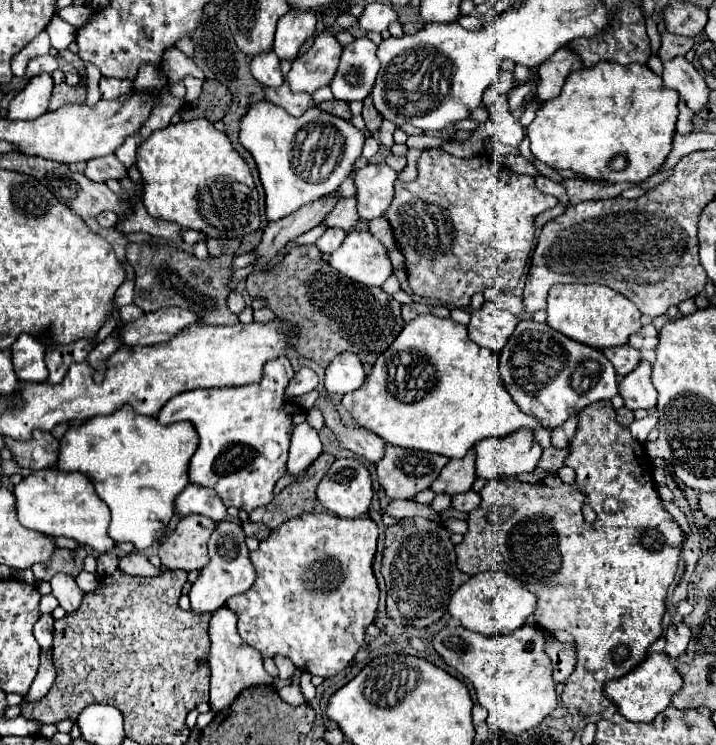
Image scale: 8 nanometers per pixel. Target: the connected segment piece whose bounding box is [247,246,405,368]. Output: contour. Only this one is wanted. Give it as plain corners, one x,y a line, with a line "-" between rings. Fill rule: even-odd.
317,246
293,248
273,270
257,274
257,278
249,274
247,292
251,298
263,298
265,308
275,316
297,326
293,348
321,368
341,352
353,352
363,364
373,366
405,326
401,306
389,294
333,274
333,268
321,260

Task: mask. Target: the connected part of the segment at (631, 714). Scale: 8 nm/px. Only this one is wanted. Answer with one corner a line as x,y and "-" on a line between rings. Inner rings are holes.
651,652
647,654
647,660
643,660
639,666
635,666
629,674
617,680
607,682
607,696
619,706
619,712
633,722
649,722
659,712
663,712
671,704
671,696
681,688
683,678
679,676
675,662
667,658
665,652

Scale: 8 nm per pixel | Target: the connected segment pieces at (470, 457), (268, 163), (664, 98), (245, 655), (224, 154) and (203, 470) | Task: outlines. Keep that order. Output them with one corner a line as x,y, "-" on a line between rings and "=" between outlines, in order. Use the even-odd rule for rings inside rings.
471,450
465,458
461,460
449,460
447,466
441,470
439,478
431,484
431,490
435,494
463,494
471,490
475,482
475,452
=
263,100
255,106
249,108
249,112
243,116
241,120
241,130
239,130
239,140
241,144
253,154
257,168
259,168
259,176
265,188
265,204
267,204
267,218
273,220
281,220
285,216
289,216
291,212
295,212
297,208
301,208
303,204
317,200
319,196
325,196
327,192
333,192
339,188
339,184
351,174
351,164
361,156
361,148
365,142
365,136
347,120
339,120
337,116
331,116
327,112
319,112
319,108
311,108
307,114
293,118
289,116
283,108
275,106
269,100
-
307,124
331,124
337,130
337,136
341,138
341,148
337,152
337,160
331,160
331,176
323,176
321,180
303,180
295,174
293,166
291,166
291,156
293,156
293,140
295,134
305,128
=
599,62
595,64
595,68
571,72
561,94
539,108
535,120
527,128
527,136
531,140
531,154
539,162
555,170
573,170
577,174
585,174
587,178
605,180
609,184
641,184
663,168
673,148
675,122
679,114
677,104
679,94
675,90
667,90
661,76
651,72
647,66
621,66
611,62
=
219,608
219,612
215,612
209,622
209,638
211,638
211,650
209,650
211,700
209,704
213,712
229,708
241,690
249,686
261,686
261,684
273,682
273,678
263,668
263,658
259,656
259,652
253,652
253,648
247,648
247,644
243,644
235,624
237,624
237,616
229,608
=
197,118
153,132
137,150
137,166
143,178
143,204
151,216
203,232
209,238
243,238
259,228
259,194
249,166
231,146
227,134
219,132
209,120
=
279,358
267,364
263,380
259,384
249,384
243,388
215,388
215,390
191,390
173,396
157,414
159,424
191,422
199,434
197,452
191,458
189,482
205,488
213,488
225,506
235,506
239,510
251,512
273,500
273,488
277,480
285,474
285,462
289,454
291,432
299,422
305,422
305,410
293,402
283,400
283,390
293,378
293,366
287,358

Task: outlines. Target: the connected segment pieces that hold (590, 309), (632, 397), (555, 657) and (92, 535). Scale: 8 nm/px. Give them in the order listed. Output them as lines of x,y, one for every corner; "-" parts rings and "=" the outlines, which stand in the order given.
557,284
551,288
549,298
547,298
547,324
565,334
567,338
587,344
591,348
603,350
603,348
613,348
621,346
627,342
627,338
635,332
641,330
643,326
643,314
639,308
619,292
607,288
607,286
597,286
597,284
=
643,360
643,364
639,364
639,368
631,374
627,374
621,382
619,382
619,394
625,400
625,406
629,410
637,410
637,408
645,408
651,410
657,406
657,392
651,384
651,366
649,362
=
549,636
545,640
545,648
547,648
547,654
551,654
551,660
553,660
553,668
555,668
553,680
565,684
567,678
571,676
571,672
575,670
575,664
577,664
575,648
571,644
559,642
555,636
=
45,468
25,476
13,490
17,498
17,518
25,528
43,532
47,536
73,538
97,552
115,550
117,542
107,536
109,508
99,500
91,480
79,472
59,472
59,468

